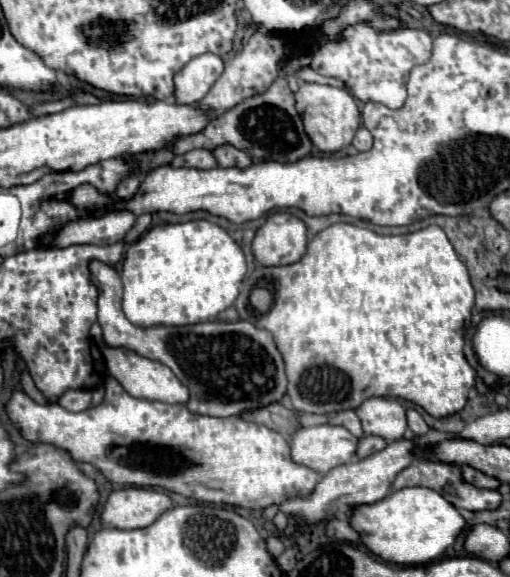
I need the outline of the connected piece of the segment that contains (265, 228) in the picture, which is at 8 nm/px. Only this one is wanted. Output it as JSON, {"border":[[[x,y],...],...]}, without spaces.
{"border":[[[276,212],[256,232],[252,242],[254,258],[262,266],[282,266],[298,262],[308,246],[306,224],[288,212]]]}

